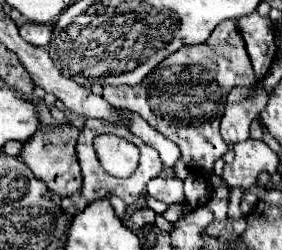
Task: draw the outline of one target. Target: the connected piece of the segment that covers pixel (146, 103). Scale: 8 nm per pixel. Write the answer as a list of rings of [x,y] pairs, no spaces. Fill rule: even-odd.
[[[233,20],[221,22],[207,42],[197,46],[183,46],[179,52],[171,54],[159,68],[135,86],[105,86],[103,98],[115,108],[127,108],[139,112],[153,128],[163,136],[173,140],[179,150],[181,162],[197,172],[209,186],[211,198],[205,206],[213,212],[213,218],[223,222],[229,210],[229,184],[213,172],[215,160],[227,152],[227,144],[219,136],[219,120],[227,104],[227,94],[231,88],[253,84],[255,72],[251,68],[243,38],[237,32]]]

